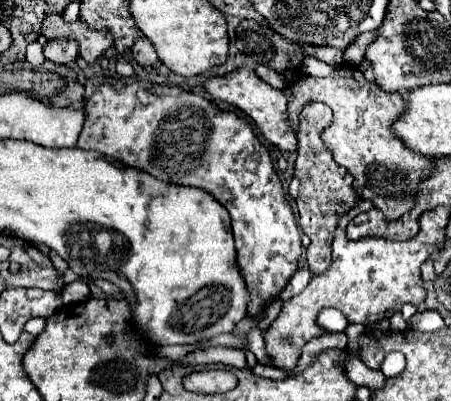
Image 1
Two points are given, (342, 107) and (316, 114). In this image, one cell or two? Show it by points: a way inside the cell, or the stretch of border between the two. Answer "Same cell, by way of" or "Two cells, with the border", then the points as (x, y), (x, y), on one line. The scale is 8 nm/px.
Two cells, with the border (299, 124), (299, 114), (301, 114), (305, 104), (314, 101), (325, 103), (332, 110), (332, 122), (322, 133)

